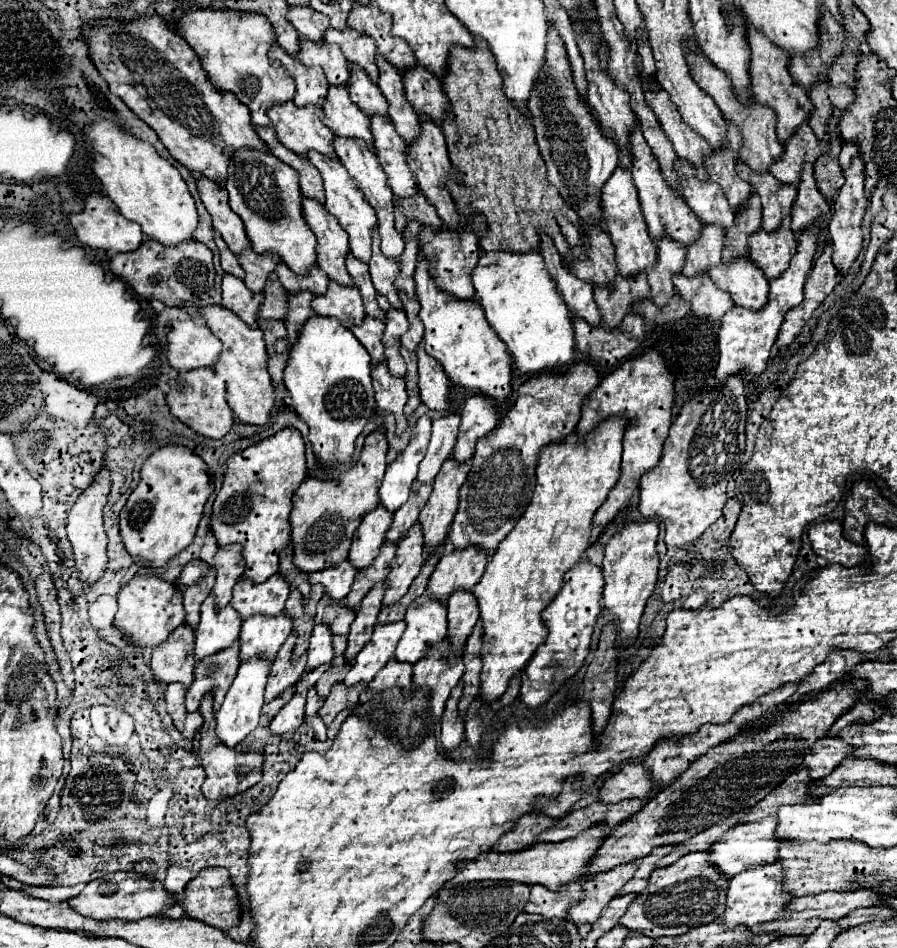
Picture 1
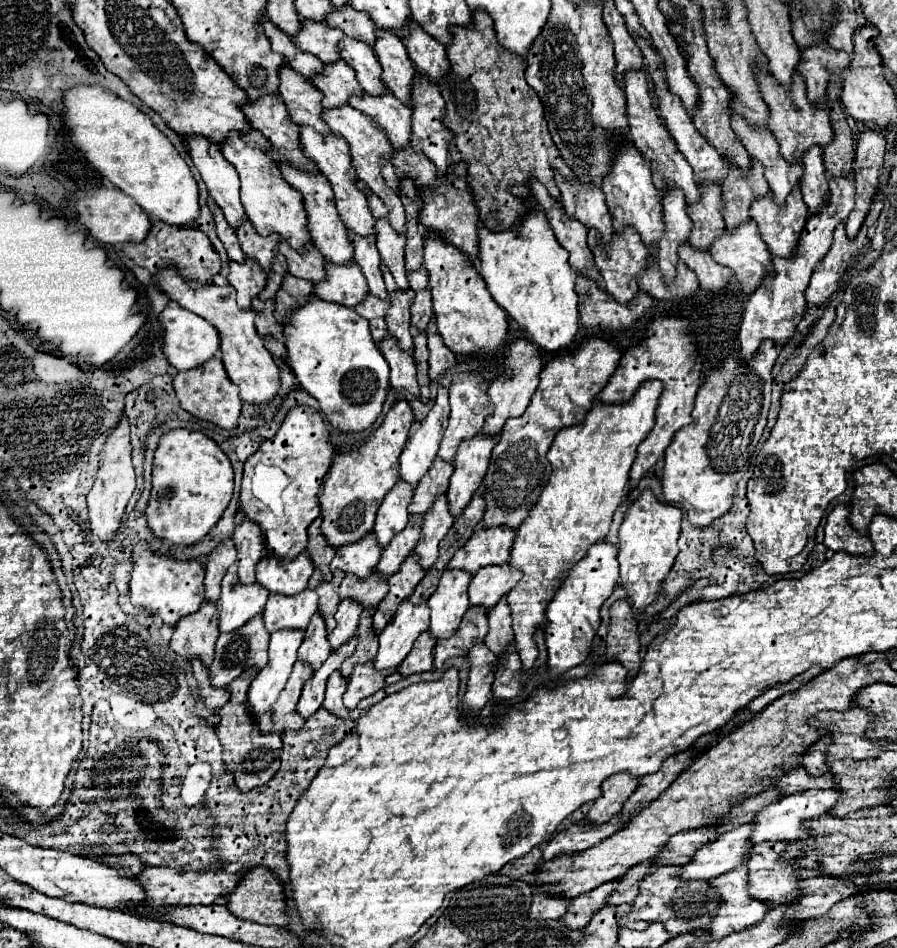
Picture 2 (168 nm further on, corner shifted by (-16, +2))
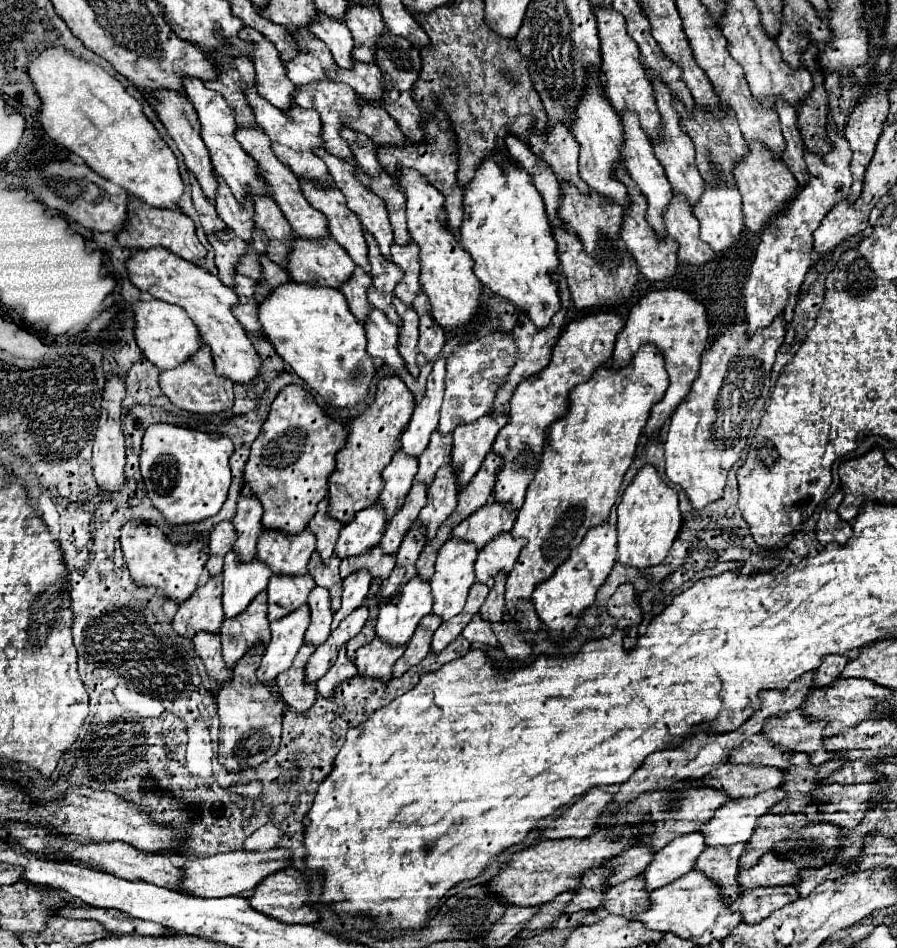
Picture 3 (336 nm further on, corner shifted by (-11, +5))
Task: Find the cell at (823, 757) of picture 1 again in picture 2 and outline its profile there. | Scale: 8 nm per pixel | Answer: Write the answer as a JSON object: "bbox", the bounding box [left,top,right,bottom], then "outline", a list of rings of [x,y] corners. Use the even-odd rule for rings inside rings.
{"bbox":[804,738,830,776],"outline":[[[820,738],[820,742],[816,742],[816,746],[812,746],[808,756],[804,756],[804,768],[808,774],[812,774],[812,776],[828,774],[828,766],[826,766],[826,748],[828,746],[830,746],[830,738]]]}

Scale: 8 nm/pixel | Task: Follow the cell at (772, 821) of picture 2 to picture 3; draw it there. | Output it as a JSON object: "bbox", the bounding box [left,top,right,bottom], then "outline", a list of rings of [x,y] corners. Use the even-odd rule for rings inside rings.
{"bbox":[699,789,785,847],"outline":[[[771,789],[751,799],[735,799],[727,803],[727,807],[719,807],[719,811],[715,811],[715,819],[711,819],[711,823],[699,831],[705,835],[709,847],[747,843],[755,833],[759,817],[769,813],[771,807],[785,797],[785,791]]]}

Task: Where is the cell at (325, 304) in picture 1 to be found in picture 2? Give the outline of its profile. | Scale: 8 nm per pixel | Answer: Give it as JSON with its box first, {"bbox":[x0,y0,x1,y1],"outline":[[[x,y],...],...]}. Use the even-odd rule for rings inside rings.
{"bbox":[314,260,368,308],"outline":[[[354,260],[346,264],[328,262],[328,274],[324,276],[324,282],[314,284],[314,294],[322,300],[354,308],[366,298],[368,284]]]}

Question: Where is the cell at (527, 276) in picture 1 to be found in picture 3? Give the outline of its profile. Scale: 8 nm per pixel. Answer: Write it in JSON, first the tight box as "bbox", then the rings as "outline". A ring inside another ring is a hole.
{"bbox":[459,153,561,329],"outline":[[[495,153],[479,165],[473,181],[465,187],[463,201],[465,215],[459,241],[475,261],[477,279],[495,295],[525,311],[537,329],[545,329],[561,309],[559,285],[551,279],[559,269],[559,257],[543,199],[535,191],[531,175],[507,155]]]}

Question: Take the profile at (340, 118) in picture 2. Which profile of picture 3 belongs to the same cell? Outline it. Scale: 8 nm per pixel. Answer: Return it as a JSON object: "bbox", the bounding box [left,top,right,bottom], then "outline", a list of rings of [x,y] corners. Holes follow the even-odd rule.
{"bbox":[295,81,373,189],"outline":[[[323,81],[321,85],[317,83],[317,85],[313,85],[313,87],[301,87],[301,89],[297,89],[297,91],[295,91],[295,105],[303,107],[303,109],[315,109],[315,111],[319,111],[321,123],[323,123],[323,145],[325,145],[325,149],[327,149],[331,155],[335,155],[335,157],[343,159],[345,163],[349,163],[349,165],[355,169],[355,177],[369,189],[369,187],[371,187],[371,181],[373,181],[371,175],[369,175],[367,171],[363,171],[363,169],[355,163],[353,151],[347,147],[347,141],[341,137],[341,129],[345,127],[345,117],[355,119],[355,117],[359,117],[359,113],[361,113],[361,107],[359,107],[359,103],[357,103],[355,91],[351,91],[351,87],[347,87],[347,85],[343,85],[343,83],[337,83],[337,81]]]}

